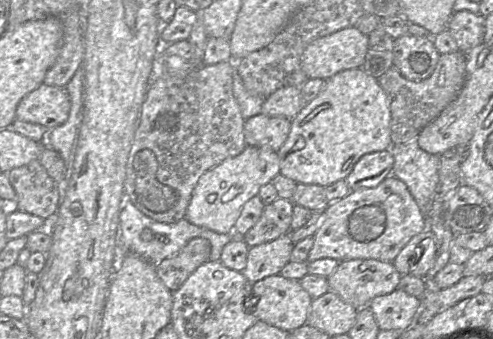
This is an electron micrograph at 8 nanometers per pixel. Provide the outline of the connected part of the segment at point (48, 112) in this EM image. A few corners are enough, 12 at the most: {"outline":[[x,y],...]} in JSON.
{"outline":[[42,83],[19,102],[16,119],[50,130],[67,121],[65,87]]}

